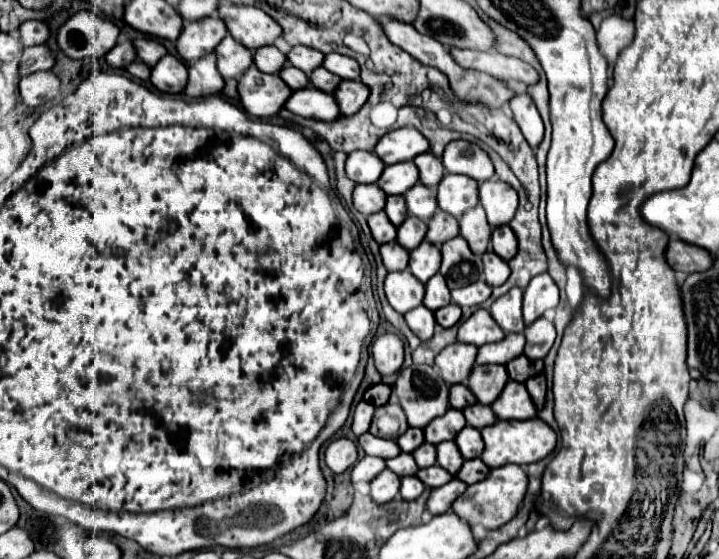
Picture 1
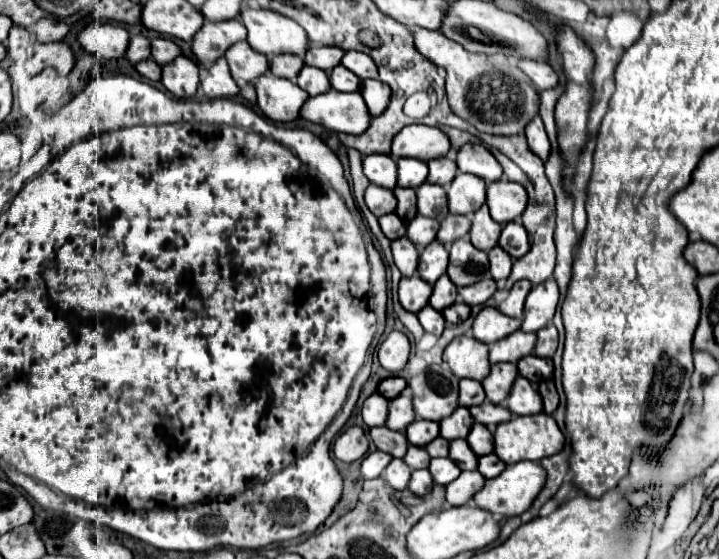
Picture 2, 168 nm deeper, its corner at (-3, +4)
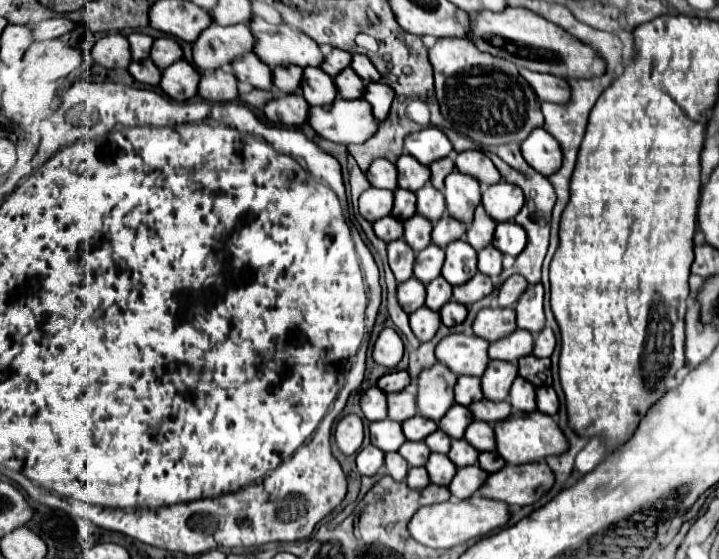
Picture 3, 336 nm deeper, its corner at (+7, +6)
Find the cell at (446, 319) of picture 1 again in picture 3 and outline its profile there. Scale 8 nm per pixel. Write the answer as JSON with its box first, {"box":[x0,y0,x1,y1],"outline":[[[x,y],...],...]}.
{"box":[440,301,468,327],"outline":[[[448,301],[444,305],[444,309],[440,309],[440,317],[442,317],[442,323],[446,327],[452,327],[456,323],[462,323],[466,319],[466,313],[468,313],[466,307],[460,305],[460,303],[456,303],[456,301]]]}

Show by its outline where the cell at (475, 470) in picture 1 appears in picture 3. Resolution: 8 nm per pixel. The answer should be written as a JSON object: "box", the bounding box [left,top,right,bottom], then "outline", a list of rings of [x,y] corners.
{"box":[478,451,504,473],"outline":[[[490,451],[490,453],[480,453],[480,455],[478,455],[478,465],[480,465],[486,473],[494,473],[494,471],[498,471],[498,469],[504,467],[504,459],[502,459],[498,453],[494,453],[494,451]]]}

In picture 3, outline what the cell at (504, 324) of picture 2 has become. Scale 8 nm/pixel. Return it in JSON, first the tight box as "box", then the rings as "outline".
{"box":[474,307,516,341],"outline":[[[512,307],[508,309],[480,309],[476,319],[474,319],[474,335],[486,339],[486,341],[496,341],[506,337],[516,329],[516,313]]]}

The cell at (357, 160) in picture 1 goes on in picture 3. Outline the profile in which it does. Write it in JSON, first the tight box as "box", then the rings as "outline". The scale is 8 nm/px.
{"box":[366,159,396,191],"outline":[[[374,159],[366,171],[366,179],[372,187],[394,191],[396,185],[396,167],[388,159]]]}

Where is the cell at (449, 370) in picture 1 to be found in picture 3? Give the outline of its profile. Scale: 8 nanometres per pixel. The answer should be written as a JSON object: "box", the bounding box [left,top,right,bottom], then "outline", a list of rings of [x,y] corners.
{"box":[436,333,488,377],"outline":[[[450,333],[436,345],[436,359],[456,375],[482,377],[488,365],[488,341],[476,335]]]}

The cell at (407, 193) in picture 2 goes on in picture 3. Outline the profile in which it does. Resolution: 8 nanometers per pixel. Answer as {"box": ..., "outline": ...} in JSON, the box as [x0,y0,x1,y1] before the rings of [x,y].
{"box":[392,189,416,221],"outline":[[[396,189],[394,191],[392,217],[396,217],[398,221],[406,221],[414,213],[416,213],[416,197],[414,197],[414,193],[406,191],[406,189]]]}

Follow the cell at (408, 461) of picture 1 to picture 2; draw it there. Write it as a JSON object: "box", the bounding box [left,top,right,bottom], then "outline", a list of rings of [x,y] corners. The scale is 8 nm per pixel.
{"box":[404,445,430,469],"outline":[[[410,445],[408,447],[408,453],[404,455],[404,461],[410,469],[428,469],[430,465],[430,455],[424,447],[414,447]]]}

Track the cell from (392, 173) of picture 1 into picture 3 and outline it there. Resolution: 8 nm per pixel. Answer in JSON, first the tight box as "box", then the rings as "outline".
{"box":[396,155,430,191],"outline":[[[402,155],[396,161],[396,167],[398,167],[398,187],[402,187],[402,189],[416,191],[430,179],[428,167],[420,165],[414,157]]]}

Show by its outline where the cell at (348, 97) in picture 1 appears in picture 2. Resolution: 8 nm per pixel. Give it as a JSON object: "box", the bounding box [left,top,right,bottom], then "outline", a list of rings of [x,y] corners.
{"box":[362,79,390,117],"outline":[[[366,79],[362,81],[362,97],[368,105],[368,111],[372,117],[378,117],[386,111],[390,103],[390,87],[378,79]]]}

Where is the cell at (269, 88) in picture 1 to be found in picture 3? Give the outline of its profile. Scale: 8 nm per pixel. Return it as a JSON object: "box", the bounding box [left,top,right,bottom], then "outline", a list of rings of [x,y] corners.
{"box":[262,93,308,125],"outline":[[[282,93],[262,107],[266,119],[276,125],[302,125],[308,117],[308,103],[300,93]]]}

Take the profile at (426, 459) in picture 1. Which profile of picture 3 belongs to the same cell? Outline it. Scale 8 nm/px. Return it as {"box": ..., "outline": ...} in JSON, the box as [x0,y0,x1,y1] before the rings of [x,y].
{"box":[424,431,450,453],"outline":[[[440,431],[430,433],[430,435],[424,439],[424,443],[428,445],[428,449],[430,449],[432,453],[448,453],[448,449],[450,449],[450,437],[448,437],[446,433],[440,433]]]}

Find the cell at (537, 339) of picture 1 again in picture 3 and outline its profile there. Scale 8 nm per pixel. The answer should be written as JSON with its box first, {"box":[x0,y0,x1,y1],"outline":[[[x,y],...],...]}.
{"box":[534,325,556,357],"outline":[[[546,325],[542,331],[540,331],[540,335],[536,337],[536,341],[534,341],[534,355],[536,357],[550,357],[552,355],[552,351],[554,351],[554,347],[556,347],[556,337],[554,337],[554,333],[552,333],[552,329]]]}

